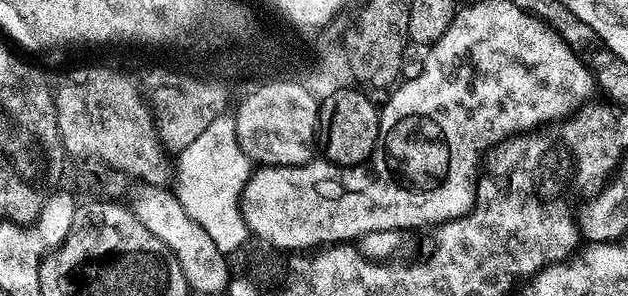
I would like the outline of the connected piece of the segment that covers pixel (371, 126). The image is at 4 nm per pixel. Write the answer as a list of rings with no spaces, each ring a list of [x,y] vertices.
[[[348,88],[335,92],[319,103],[319,133],[317,135],[321,154],[326,161],[337,166],[363,166],[380,145],[380,107],[371,103],[371,98],[362,89]]]

